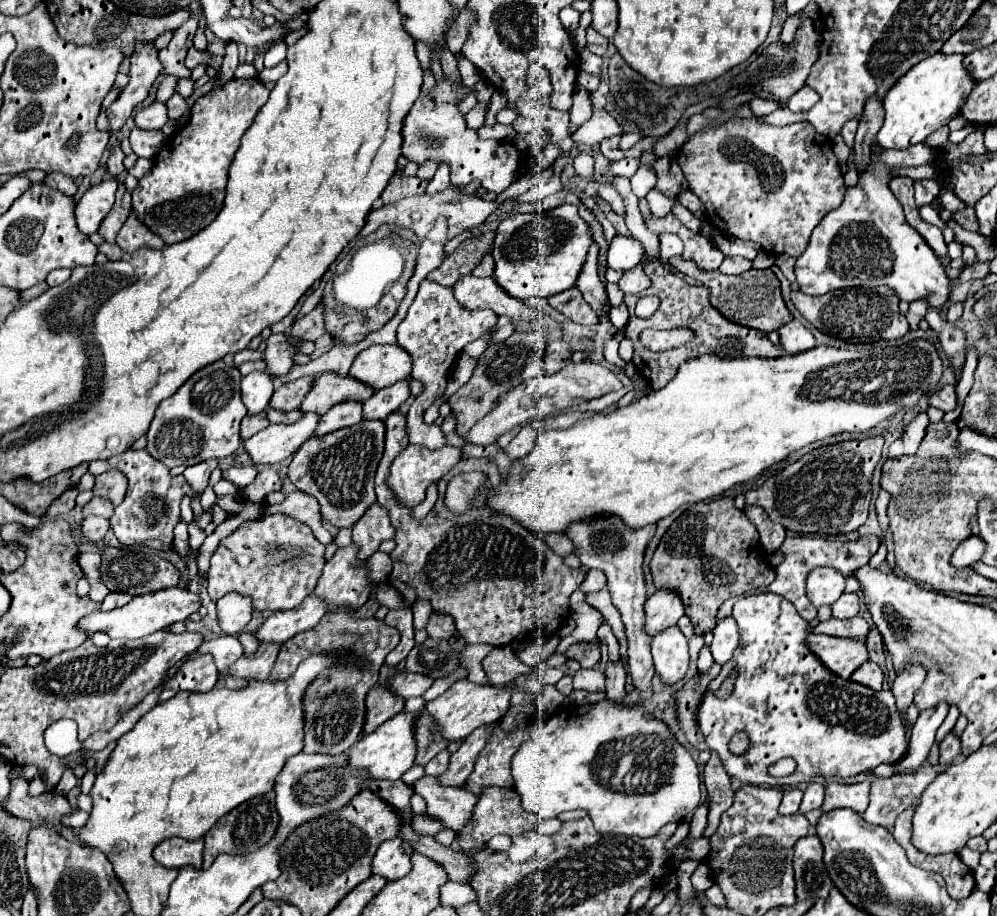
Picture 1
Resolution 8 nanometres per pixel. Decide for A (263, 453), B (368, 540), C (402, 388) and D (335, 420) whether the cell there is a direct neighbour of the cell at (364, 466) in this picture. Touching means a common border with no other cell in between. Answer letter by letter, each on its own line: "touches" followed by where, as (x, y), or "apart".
A: touches (300, 445)
B: touches (363, 515)
C: touches (373, 420)
D: touches (337, 430)

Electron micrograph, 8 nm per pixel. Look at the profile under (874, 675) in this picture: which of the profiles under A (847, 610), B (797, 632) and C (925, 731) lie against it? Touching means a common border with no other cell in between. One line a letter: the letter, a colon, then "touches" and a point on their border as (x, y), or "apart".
A: apart
B: touches (864, 685)
C: apart

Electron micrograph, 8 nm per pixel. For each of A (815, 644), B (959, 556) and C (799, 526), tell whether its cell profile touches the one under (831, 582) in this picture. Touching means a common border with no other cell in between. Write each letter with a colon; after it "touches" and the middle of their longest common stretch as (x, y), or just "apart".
A: apart
B: apart
C: apart

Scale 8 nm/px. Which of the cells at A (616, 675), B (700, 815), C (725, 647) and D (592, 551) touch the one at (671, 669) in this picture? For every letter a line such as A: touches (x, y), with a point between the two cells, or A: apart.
A: apart
B: apart
C: apart
D: touches (652, 658)

